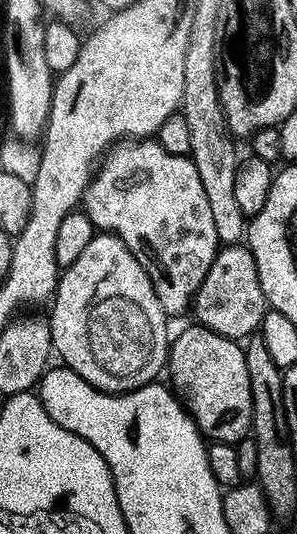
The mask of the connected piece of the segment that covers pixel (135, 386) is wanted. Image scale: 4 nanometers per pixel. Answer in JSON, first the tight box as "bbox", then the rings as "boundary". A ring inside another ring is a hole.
{"bbox":[47,232,171,394],"boundary":[[[108,232],[94,233],[91,244],[87,244],[86,250],[83,251],[83,256],[79,256],[79,260],[75,260],[75,264],[64,267],[57,283],[57,293],[51,299],[52,306],[53,315],[49,314],[47,319],[56,357],[61,357],[58,359],[64,365],[70,366],[79,376],[83,376],[83,380],[87,380],[87,384],[91,384],[95,389],[103,390],[106,394],[126,394],[129,390],[138,390],[149,385],[150,382],[158,381],[159,375],[157,373],[166,369],[171,343],[170,319],[167,317],[165,309],[159,304],[159,296],[155,296],[155,288],[151,284],[143,264],[139,264],[139,260],[135,260],[135,256],[123,244],[123,240],[119,240],[114,234]]]}

